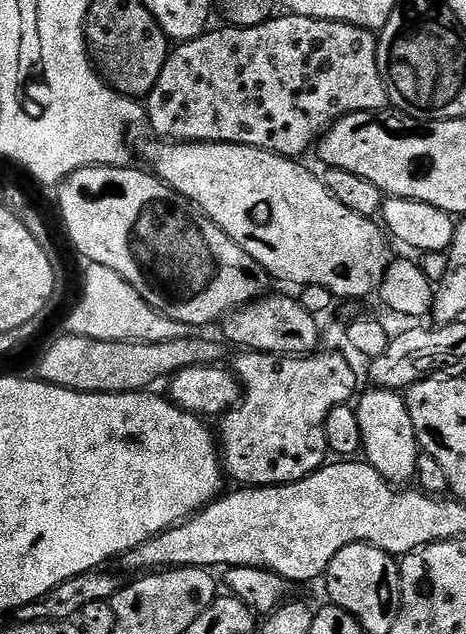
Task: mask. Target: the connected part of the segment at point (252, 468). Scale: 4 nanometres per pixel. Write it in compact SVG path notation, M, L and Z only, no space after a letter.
M242 350L234 357L231 370L238 378L243 394L240 403L229 408L219 419L219 423L225 426L221 435L219 431L219 455L223 460L224 474L228 478L230 475L237 482L234 484L246 487L277 487L281 483L306 479L312 471L318 471L325 466L331 455L325 432L327 417L331 409L346 406L358 391L357 375L353 372L352 365L341 355L321 354L294 357Z

